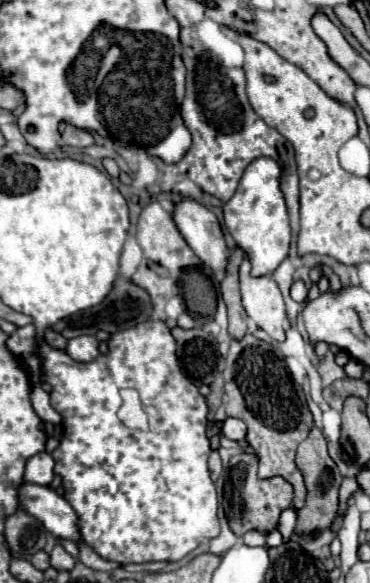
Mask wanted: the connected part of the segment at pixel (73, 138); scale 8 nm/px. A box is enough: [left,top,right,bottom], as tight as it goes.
[62,125,94,147]

